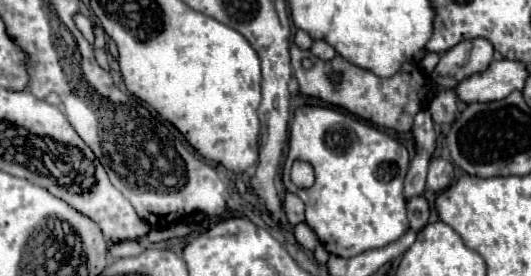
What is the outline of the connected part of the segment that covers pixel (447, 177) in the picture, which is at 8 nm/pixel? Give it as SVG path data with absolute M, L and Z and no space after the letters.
M433 158L429 164L429 174L427 174L427 188L441 192L445 190L453 180L453 164L443 158Z

